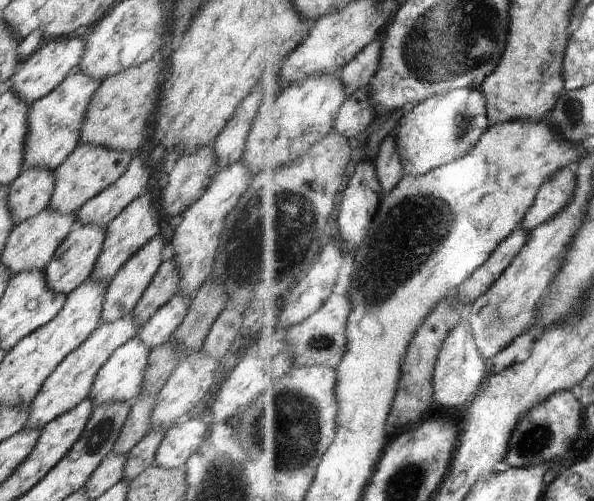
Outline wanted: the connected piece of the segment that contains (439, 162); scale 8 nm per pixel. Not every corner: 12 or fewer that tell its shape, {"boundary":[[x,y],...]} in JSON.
{"boundary":[[482,89],[428,99],[400,123],[420,177],[468,155],[491,126]]}

